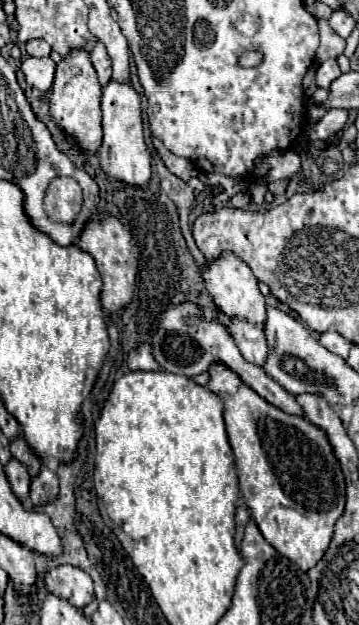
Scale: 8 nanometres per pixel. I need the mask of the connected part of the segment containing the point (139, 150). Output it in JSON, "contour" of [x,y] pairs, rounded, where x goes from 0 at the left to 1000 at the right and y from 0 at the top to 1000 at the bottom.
{"contour":[[[306,131],[284,147],[284,205],[290,221],[273,237],[279,262],[306,285],[401,298],[418,288],[418,243],[401,227],[390,150],[362,131]]]}

